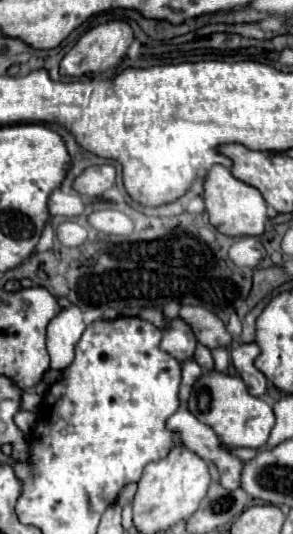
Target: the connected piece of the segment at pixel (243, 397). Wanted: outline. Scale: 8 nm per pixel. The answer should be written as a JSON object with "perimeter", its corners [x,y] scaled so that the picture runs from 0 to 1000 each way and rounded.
{"perimeter":[[[710,697],[662,719],[642,768],[683,790],[724,798],[758,828],[785,839],[894,839],[935,798],[928,764],[894,745],[846,738],[819,704],[778,704],[758,697]]]}

